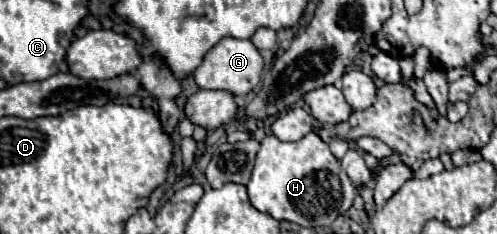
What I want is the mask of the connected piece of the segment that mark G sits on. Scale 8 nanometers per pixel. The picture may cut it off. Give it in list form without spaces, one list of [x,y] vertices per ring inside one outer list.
[[[223,38],[217,46],[213,46],[201,66],[193,72],[195,84],[203,90],[227,90],[233,96],[249,94],[261,80],[263,72],[263,58],[259,50],[251,44],[251,40],[237,40],[237,38]]]

